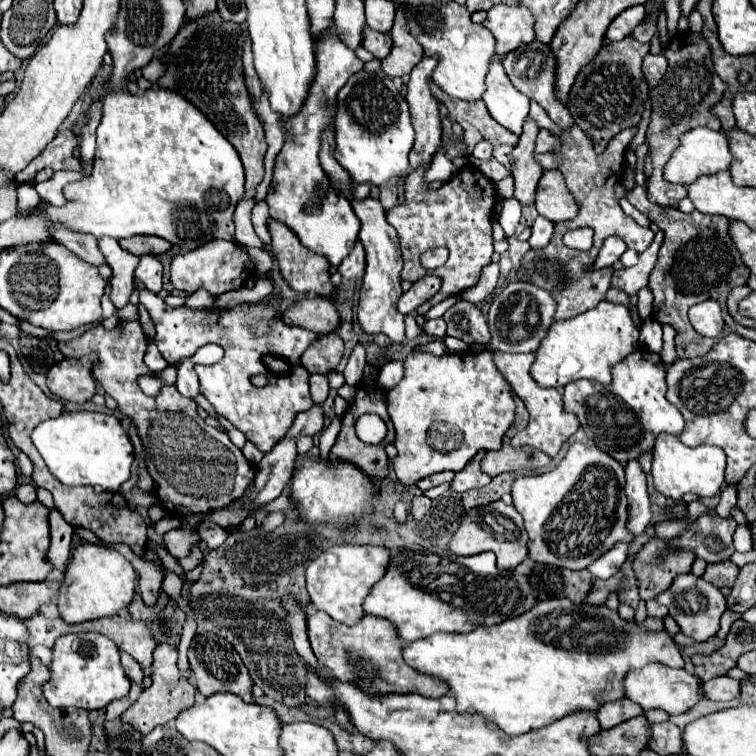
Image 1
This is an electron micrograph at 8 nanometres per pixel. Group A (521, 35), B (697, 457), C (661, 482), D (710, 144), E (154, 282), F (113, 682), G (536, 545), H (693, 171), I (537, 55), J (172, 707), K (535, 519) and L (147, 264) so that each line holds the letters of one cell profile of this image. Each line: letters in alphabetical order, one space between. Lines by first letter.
A
B C
D H
E L
F
G K
I
J

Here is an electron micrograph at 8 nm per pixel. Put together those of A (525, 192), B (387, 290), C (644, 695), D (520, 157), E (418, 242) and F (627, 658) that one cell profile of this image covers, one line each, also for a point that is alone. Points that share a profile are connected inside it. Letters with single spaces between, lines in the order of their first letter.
A D
B
C
E
F

